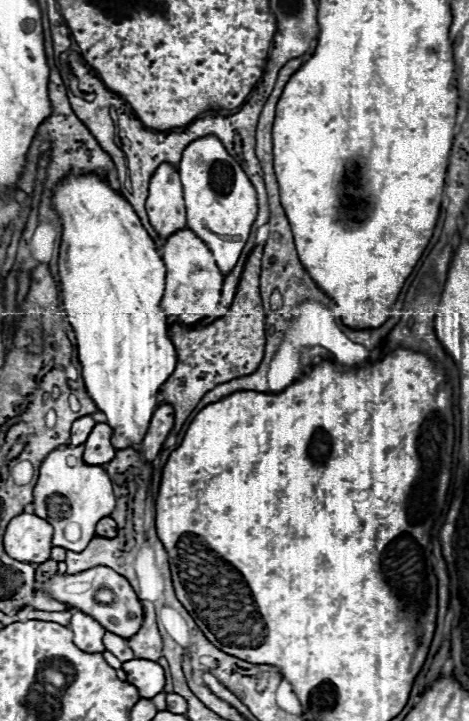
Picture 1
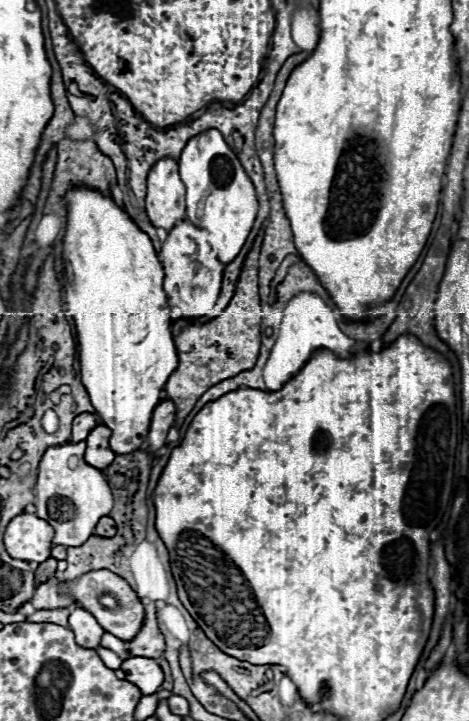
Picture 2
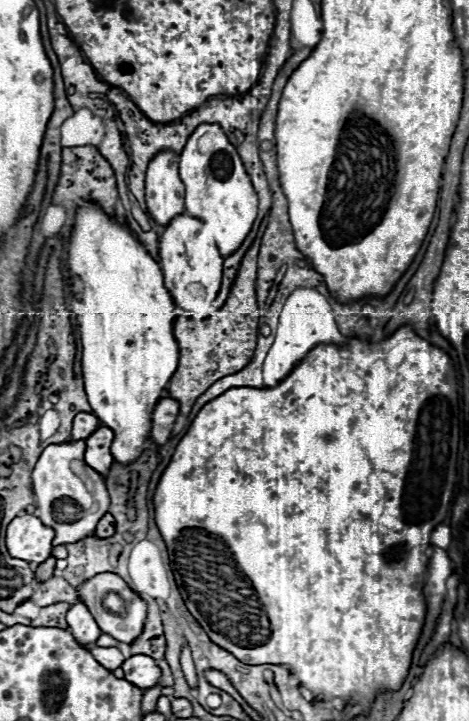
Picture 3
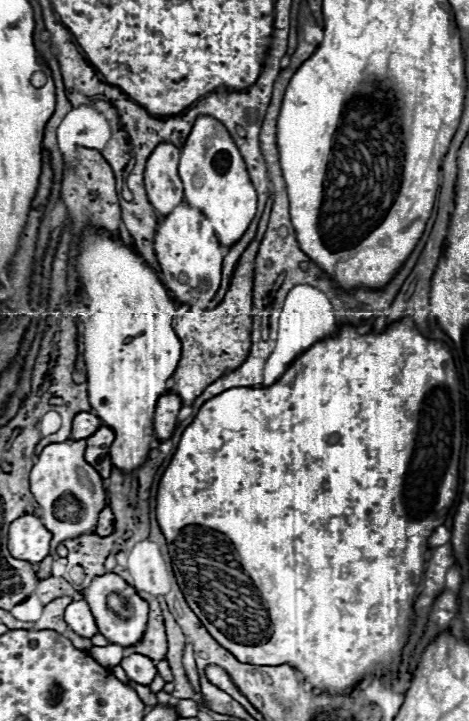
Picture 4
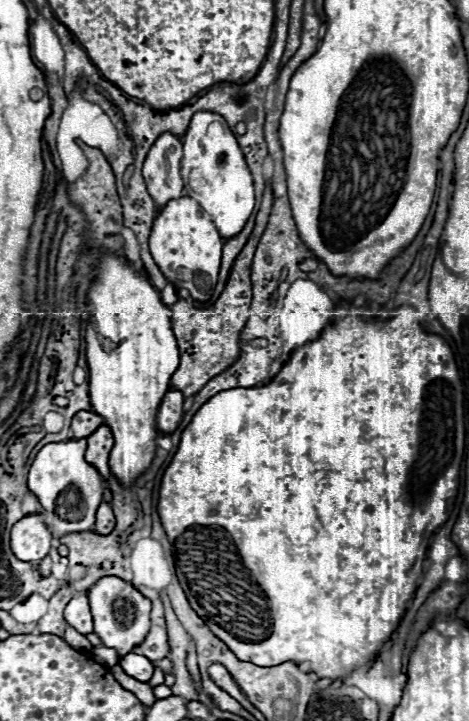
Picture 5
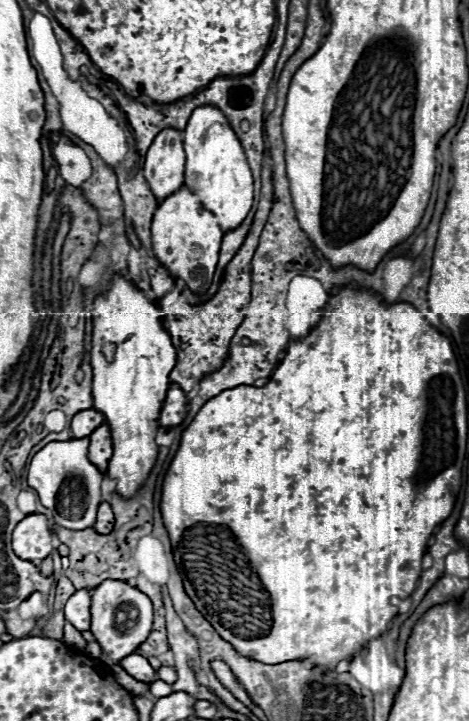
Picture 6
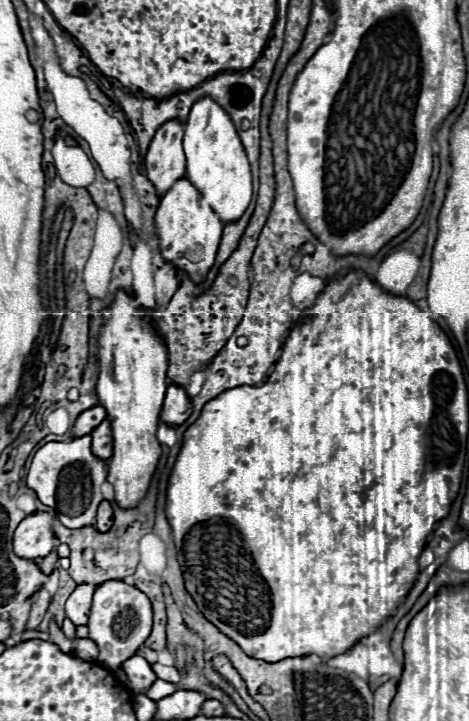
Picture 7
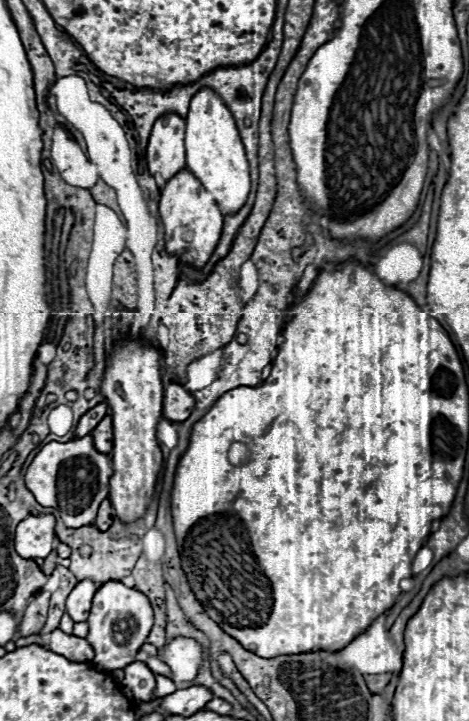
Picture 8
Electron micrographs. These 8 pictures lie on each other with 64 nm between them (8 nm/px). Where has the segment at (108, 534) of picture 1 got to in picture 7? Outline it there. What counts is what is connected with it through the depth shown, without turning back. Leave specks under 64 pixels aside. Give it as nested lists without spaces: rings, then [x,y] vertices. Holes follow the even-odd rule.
[[[104,500],[98,508],[98,518],[96,518],[96,524],[94,524],[100,532],[108,532],[110,526],[112,526],[112,508],[110,508],[110,502]]]

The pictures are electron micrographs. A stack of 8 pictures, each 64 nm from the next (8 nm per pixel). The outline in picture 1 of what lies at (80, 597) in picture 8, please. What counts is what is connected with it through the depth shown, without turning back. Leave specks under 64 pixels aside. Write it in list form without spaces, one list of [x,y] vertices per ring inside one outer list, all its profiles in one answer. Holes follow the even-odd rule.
[[[76,610],[70,620],[70,630],[74,632],[74,642],[84,652],[104,652],[102,636],[106,630],[92,616]]]

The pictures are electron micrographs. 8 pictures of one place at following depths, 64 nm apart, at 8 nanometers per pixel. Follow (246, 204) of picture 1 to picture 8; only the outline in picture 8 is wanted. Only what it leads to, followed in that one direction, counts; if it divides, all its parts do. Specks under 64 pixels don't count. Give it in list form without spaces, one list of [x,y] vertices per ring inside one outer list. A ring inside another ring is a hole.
[[[212,88],[198,90],[190,100],[190,110],[186,116],[186,166],[214,196],[224,216],[242,208],[250,192],[248,160],[234,116]]]

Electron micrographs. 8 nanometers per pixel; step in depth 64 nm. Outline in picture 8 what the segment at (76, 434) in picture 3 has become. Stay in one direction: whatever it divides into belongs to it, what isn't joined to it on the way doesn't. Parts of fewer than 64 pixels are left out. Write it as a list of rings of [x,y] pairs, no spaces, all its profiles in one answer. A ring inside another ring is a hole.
[[[106,402],[98,404],[98,408],[92,408],[90,412],[86,412],[86,416],[80,418],[80,422],[78,422],[78,426],[76,426],[76,434],[78,434],[78,436],[88,436],[88,434],[100,424],[100,420],[102,420],[106,414],[108,414],[108,404],[106,404]]]

